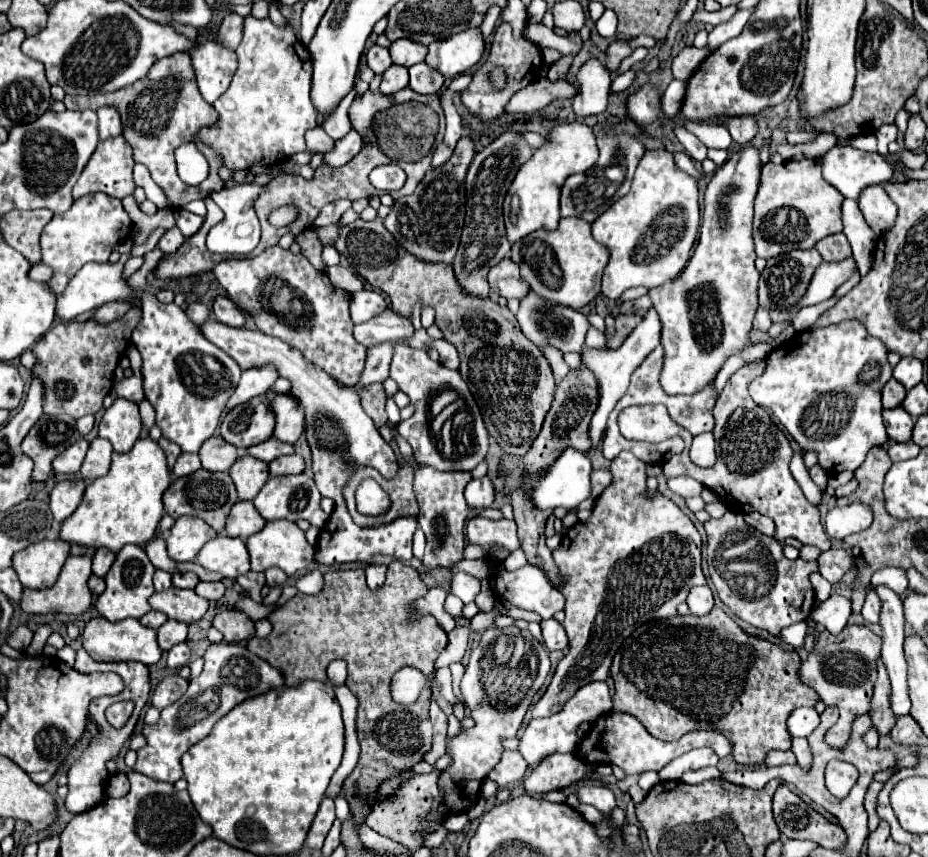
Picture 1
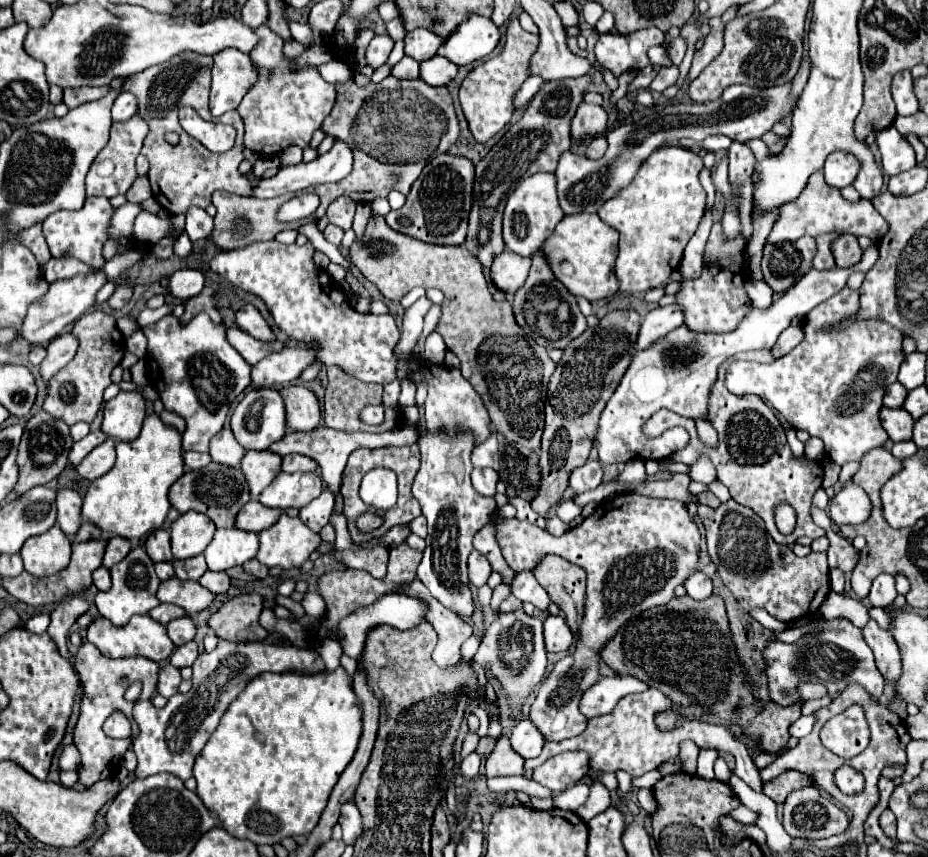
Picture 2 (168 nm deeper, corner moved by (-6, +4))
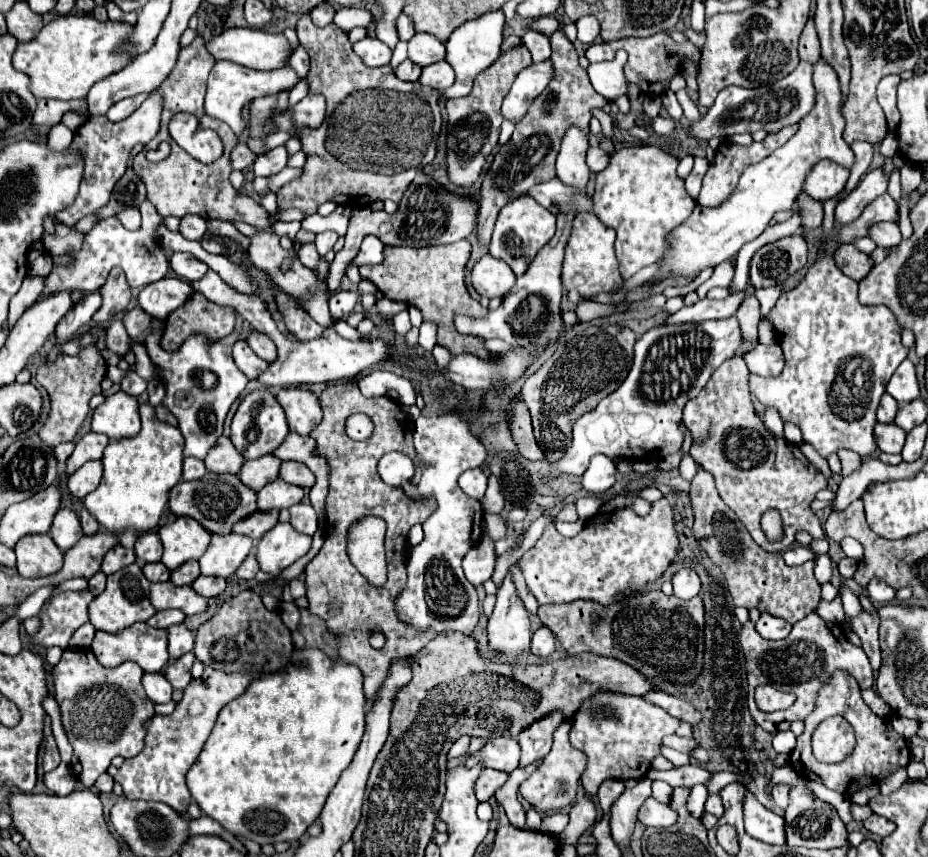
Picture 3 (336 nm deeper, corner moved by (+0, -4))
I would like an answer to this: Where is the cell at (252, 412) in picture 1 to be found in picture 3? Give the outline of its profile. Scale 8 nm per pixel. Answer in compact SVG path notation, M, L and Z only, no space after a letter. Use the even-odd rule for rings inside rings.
M255 390L255 392L247 394L243 398L243 402L239 404L239 408L233 416L233 422L231 422L231 442L245 460L271 454L277 446L281 446L281 442L285 440L287 434L289 434L289 426L287 426L283 408L275 400L275 396L267 390Z

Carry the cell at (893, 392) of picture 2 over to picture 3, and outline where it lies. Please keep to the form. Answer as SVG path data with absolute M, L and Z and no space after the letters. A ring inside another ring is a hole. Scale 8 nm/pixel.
M883 394L881 396L881 404L877 408L877 420L879 422L887 422L887 424L893 422L893 418L897 414L897 408L899 408L897 400L893 396L889 396L889 394Z

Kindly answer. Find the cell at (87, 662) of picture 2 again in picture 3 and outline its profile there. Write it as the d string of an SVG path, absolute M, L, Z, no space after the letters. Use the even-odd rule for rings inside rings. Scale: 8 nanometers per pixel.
M65 650L59 664L53 668L53 680L55 680L55 700L63 714L63 726L69 736L69 742L73 746L73 770L81 784L85 788L91 788L95 780L107 772L111 766L111 760L115 756L133 758L143 750L143 722L155 714L153 702L147 698L143 684L143 670L141 666L133 662L123 662L117 668L103 668L91 650Z

